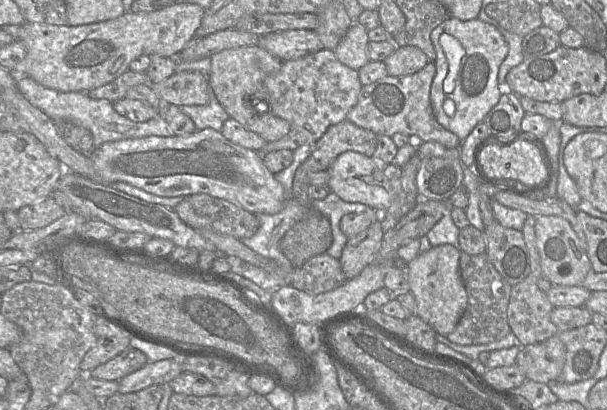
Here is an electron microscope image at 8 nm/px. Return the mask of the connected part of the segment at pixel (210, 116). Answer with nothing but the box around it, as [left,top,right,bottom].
[179,88,230,131]

